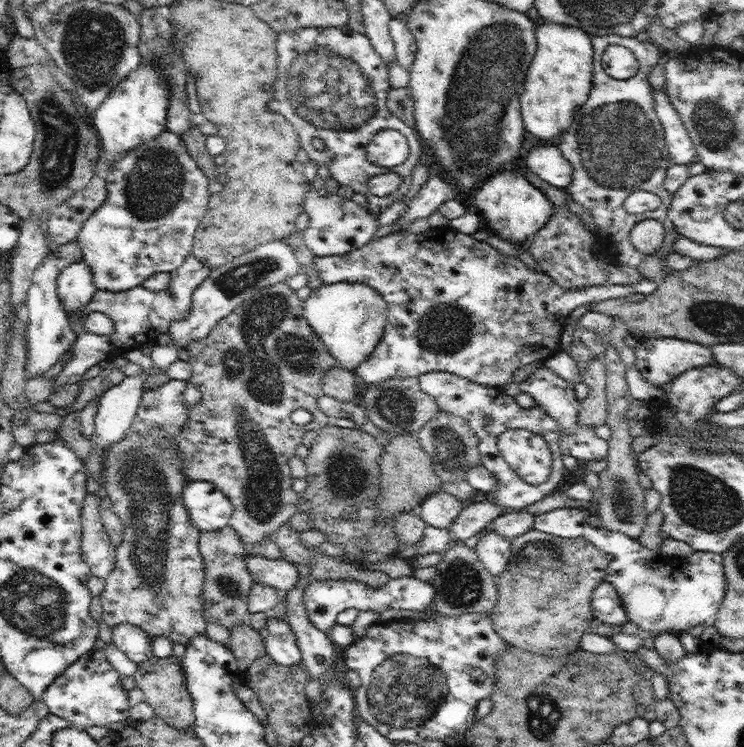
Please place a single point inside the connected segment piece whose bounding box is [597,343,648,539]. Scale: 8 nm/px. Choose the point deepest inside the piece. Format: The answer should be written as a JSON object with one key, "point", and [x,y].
{"point":[621,506]}

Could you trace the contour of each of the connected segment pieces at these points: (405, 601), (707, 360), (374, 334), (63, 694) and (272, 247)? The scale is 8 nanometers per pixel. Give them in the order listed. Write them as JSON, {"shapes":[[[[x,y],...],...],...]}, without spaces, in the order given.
{"shapes":[[[[414,576],[391,579],[387,584],[376,589],[368,587],[368,584],[359,582],[357,579],[311,581],[305,591],[304,605],[308,609],[313,626],[328,636],[331,629],[337,624],[337,615],[347,608],[356,608],[360,611],[371,610],[380,614],[384,614],[389,609],[424,611],[433,607],[434,594],[431,582],[422,582]]],[[[659,336],[654,339],[643,339],[639,341],[634,350],[636,355],[634,367],[640,370],[642,378],[652,386],[662,387],[690,368],[718,364],[710,347],[677,338]]],[[[335,282],[322,285],[304,300],[304,317],[310,328],[318,333],[327,352],[336,360],[336,366],[354,371],[374,352],[382,340],[387,322],[386,299],[370,285],[360,282]]],[[[92,649],[78,658],[60,676],[56,677],[41,700],[49,712],[70,722],[74,728],[86,730],[88,726],[105,726],[112,722],[130,720],[128,696],[121,683],[121,674],[108,662],[104,650]]],[[[287,239],[262,243],[246,254],[232,259],[229,263],[212,269],[206,280],[198,285],[192,293],[190,315],[186,319],[170,322],[167,334],[170,334],[172,343],[164,346],[156,344],[153,347],[152,354],[150,354],[152,366],[165,371],[171,364],[179,360],[179,353],[183,349],[187,350],[190,342],[202,341],[203,338],[206,338],[218,321],[228,316],[242,301],[253,298],[254,294],[262,289],[282,281],[286,282],[288,278],[303,271],[300,268],[296,252],[292,250]]]]}

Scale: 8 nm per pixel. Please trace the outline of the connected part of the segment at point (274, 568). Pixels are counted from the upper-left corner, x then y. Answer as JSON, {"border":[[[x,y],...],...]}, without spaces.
{"border":[[[261,555],[248,556],[246,567],[256,583],[268,584],[279,592],[289,592],[299,580],[295,564],[284,558],[267,560]]]}

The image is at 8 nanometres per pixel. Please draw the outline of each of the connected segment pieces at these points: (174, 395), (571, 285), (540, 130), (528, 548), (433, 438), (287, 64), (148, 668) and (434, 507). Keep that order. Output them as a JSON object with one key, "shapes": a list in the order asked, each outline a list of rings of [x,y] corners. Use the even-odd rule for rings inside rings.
{"shapes":[[[[170,379],[164,386],[144,388],[137,418],[154,421],[175,433],[186,427],[188,408],[184,401],[187,381]]],[[[553,208],[550,219],[525,245],[526,249],[558,285],[568,289],[586,289],[594,285],[608,284],[608,262],[598,260],[592,253],[596,235],[587,230],[585,224],[567,210]]],[[[554,22],[536,26],[536,40],[537,51],[526,76],[526,86],[520,98],[520,112],[527,132],[540,142],[556,143],[573,122],[575,114],[588,101],[593,80],[593,44],[591,36],[582,29]]],[[[534,528],[511,541],[511,556],[500,577],[495,578],[498,603],[487,616],[502,640],[519,649],[549,657],[563,657],[580,648],[580,640],[595,618],[591,605],[594,590],[603,582],[609,558],[584,538],[560,538]]],[[[439,409],[438,413],[419,430],[416,437],[422,449],[428,453],[434,471],[442,482],[456,484],[458,481],[464,481],[472,465],[482,464],[478,450],[479,439],[464,417]]],[[[312,27],[302,30],[288,30],[277,33],[278,47],[278,79],[275,85],[274,99],[270,103],[272,111],[280,112],[294,127],[298,134],[299,144],[308,153],[310,161],[315,163],[316,168],[325,165],[329,173],[341,186],[350,186],[355,193],[364,193],[368,201],[368,208],[375,216],[380,215],[392,201],[409,193],[408,188],[412,184],[412,172],[424,148],[422,136],[418,129],[407,126],[400,118],[388,109],[387,93],[390,93],[388,65],[382,61],[370,39],[361,33],[352,31],[350,27]],[[394,129],[404,134],[409,145],[409,156],[404,164],[393,167],[383,167],[372,164],[367,158],[367,147],[372,138],[381,130]],[[319,138],[326,144],[323,152],[316,150],[312,146],[312,140]],[[394,173],[402,176],[402,183],[397,192],[392,192],[388,196],[379,197],[368,192],[368,181],[375,176]]],[[[171,655],[166,658],[152,656],[146,662],[137,665],[133,678],[136,681],[136,688],[144,693],[145,702],[154,709],[158,718],[162,718],[166,724],[178,730],[191,731],[195,723],[193,701],[185,686],[186,674],[182,670],[181,659]]],[[[441,488],[424,497],[418,513],[426,524],[449,530],[454,524],[454,518],[458,517],[460,509],[462,502],[453,491]]]]}

